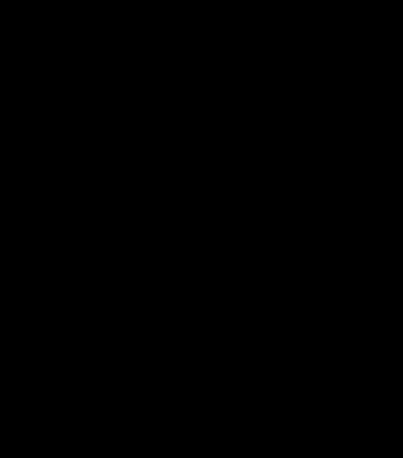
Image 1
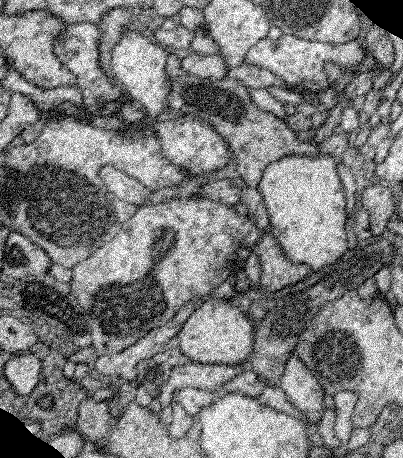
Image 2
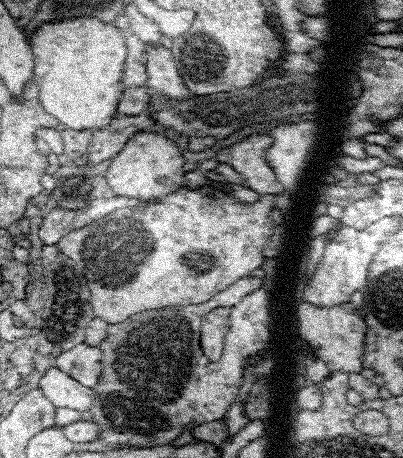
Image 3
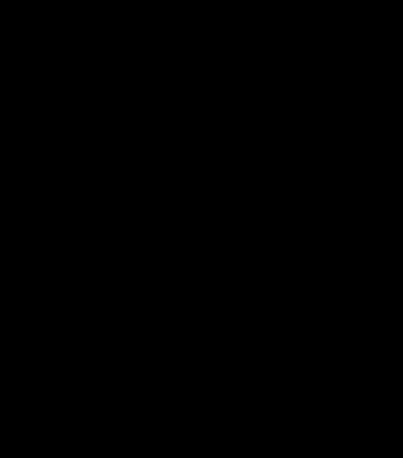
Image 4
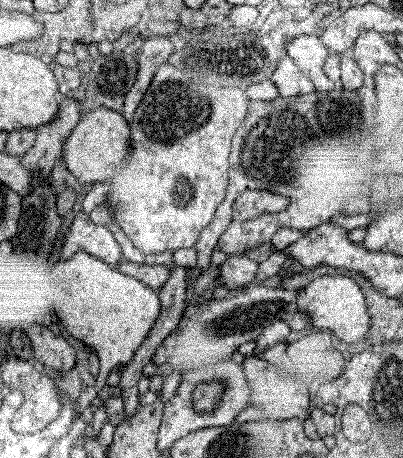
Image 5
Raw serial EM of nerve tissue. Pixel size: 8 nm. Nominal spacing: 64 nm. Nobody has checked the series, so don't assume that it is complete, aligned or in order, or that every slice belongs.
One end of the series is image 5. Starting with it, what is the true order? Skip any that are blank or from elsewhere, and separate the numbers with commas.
5, 3, 2

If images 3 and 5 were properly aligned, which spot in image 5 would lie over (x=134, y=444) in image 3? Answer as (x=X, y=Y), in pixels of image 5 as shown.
(x=367, y=130)

